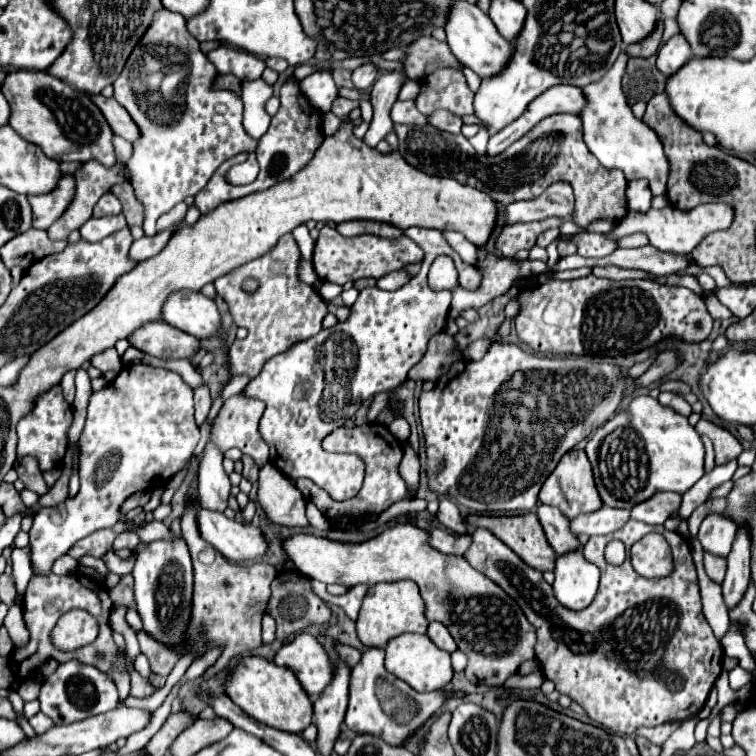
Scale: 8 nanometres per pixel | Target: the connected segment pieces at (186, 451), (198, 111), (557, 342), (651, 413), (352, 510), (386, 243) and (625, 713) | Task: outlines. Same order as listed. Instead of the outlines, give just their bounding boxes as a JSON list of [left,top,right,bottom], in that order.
[[30,362,200,574],[114,8,256,236],[518,276,712,358],[586,396,704,508],[296,424,408,522],[312,226,424,284],[464,520,724,736]]

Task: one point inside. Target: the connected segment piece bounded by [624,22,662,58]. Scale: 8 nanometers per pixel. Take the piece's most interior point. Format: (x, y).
(648, 47)

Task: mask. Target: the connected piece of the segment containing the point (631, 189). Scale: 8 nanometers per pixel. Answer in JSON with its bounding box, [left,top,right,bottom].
[626,178,652,212]

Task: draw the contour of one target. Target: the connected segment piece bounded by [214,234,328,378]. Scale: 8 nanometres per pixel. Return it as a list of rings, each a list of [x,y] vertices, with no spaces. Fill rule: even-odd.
[[[284,234],[278,244],[264,256],[216,278],[216,294],[226,300],[236,326],[248,330],[248,336],[244,340],[234,340],[230,346],[230,366],[234,376],[248,374],[250,378],[256,378],[270,358],[284,354],[294,344],[308,340],[322,330],[322,318],[328,314],[326,304],[312,286],[298,280],[298,260],[300,250],[296,246],[296,240],[292,234]],[[246,278],[256,278],[260,282],[260,290],[246,294],[242,290],[242,282]]]

